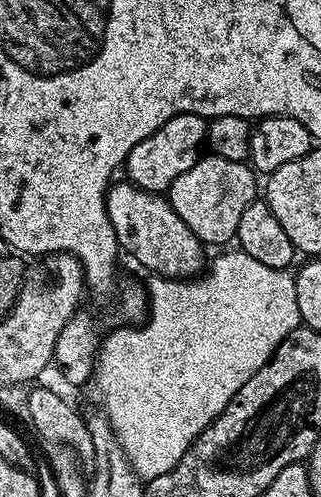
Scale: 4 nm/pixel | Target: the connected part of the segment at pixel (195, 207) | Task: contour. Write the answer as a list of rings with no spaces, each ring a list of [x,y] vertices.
[[[202,156],[196,164],[192,164],[192,168],[188,168],[188,172],[172,180],[168,197],[176,216],[180,216],[180,220],[192,228],[201,242],[213,247],[229,238],[231,241],[237,235],[244,208],[255,202],[257,194],[254,193],[257,190],[259,193],[260,182],[257,180],[255,171],[246,162]]]

